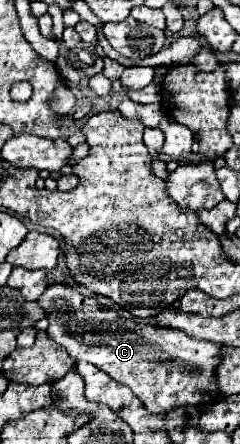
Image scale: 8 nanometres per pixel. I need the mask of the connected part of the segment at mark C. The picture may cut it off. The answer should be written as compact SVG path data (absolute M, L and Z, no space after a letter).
M49 286L37 302L47 314L51 340L61 344L73 360L87 360L129 386L151 414L163 414L177 406L215 404L223 398L215 380L215 370L223 358L221 344L195 340L173 328L123 318L117 310L105 308L97 298L87 298L73 286Z

